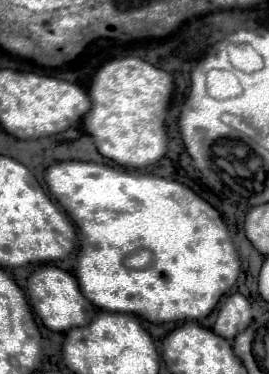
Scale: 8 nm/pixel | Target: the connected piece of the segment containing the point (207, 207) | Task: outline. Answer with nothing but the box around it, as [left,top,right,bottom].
[45,160,241,324]

